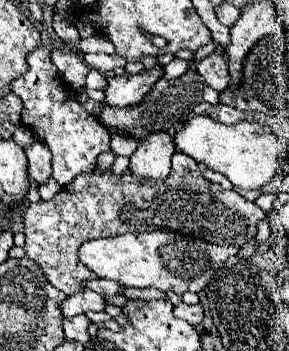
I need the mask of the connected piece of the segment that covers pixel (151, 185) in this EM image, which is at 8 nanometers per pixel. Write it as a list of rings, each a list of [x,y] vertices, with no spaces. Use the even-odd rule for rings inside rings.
[[[175,152],[171,174],[159,182],[143,182],[143,178],[135,178],[129,168],[123,176],[115,176],[111,170],[99,170],[95,166],[63,186],[49,202],[27,204],[23,216],[25,256],[41,266],[45,278],[55,288],[65,294],[75,294],[83,288],[83,280],[97,278],[77,258],[77,250],[85,240],[125,232],[169,230],[211,244],[243,246],[255,236],[255,226],[261,218],[265,218],[265,212],[255,202],[245,200],[235,190],[225,190],[205,180],[191,158]]]

